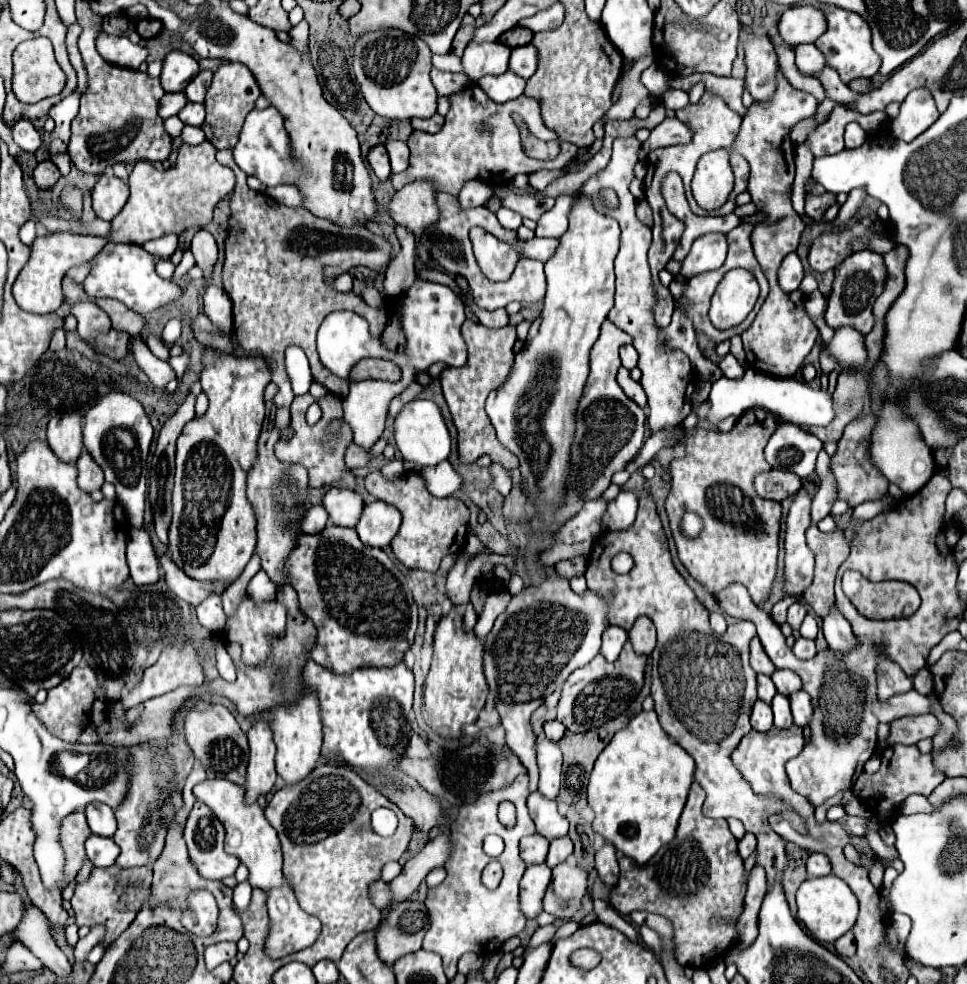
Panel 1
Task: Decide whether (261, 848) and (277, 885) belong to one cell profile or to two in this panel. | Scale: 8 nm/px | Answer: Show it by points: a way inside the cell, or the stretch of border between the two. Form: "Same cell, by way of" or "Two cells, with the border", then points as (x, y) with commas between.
Same cell, by way of (265, 867)

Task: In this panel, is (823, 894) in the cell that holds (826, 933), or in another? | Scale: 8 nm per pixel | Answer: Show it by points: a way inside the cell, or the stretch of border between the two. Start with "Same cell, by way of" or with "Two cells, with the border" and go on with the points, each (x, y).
Same cell, by way of (825, 915)

